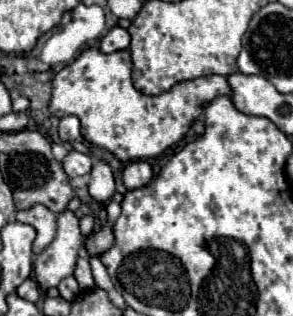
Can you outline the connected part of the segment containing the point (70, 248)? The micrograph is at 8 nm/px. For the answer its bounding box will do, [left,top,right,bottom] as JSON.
[34,211,82,293]

